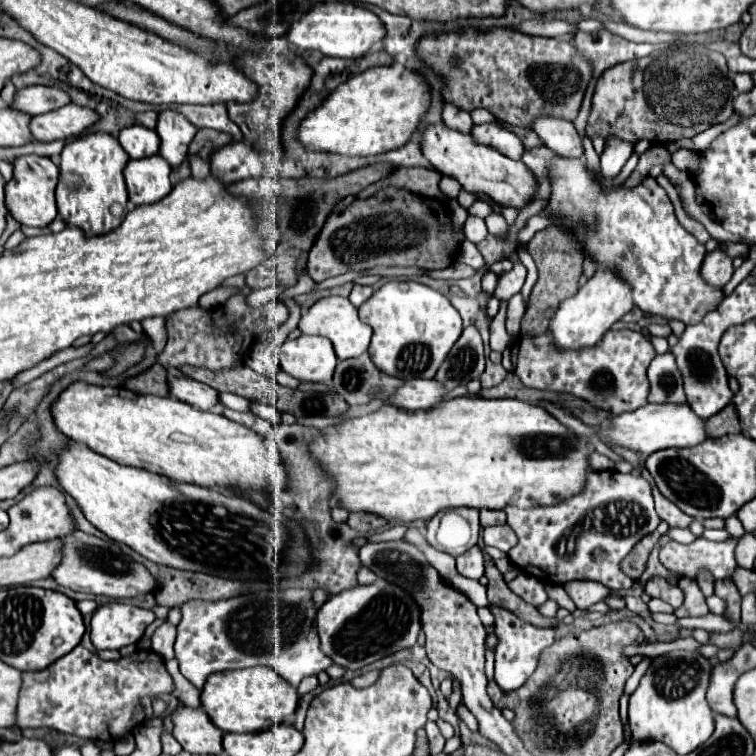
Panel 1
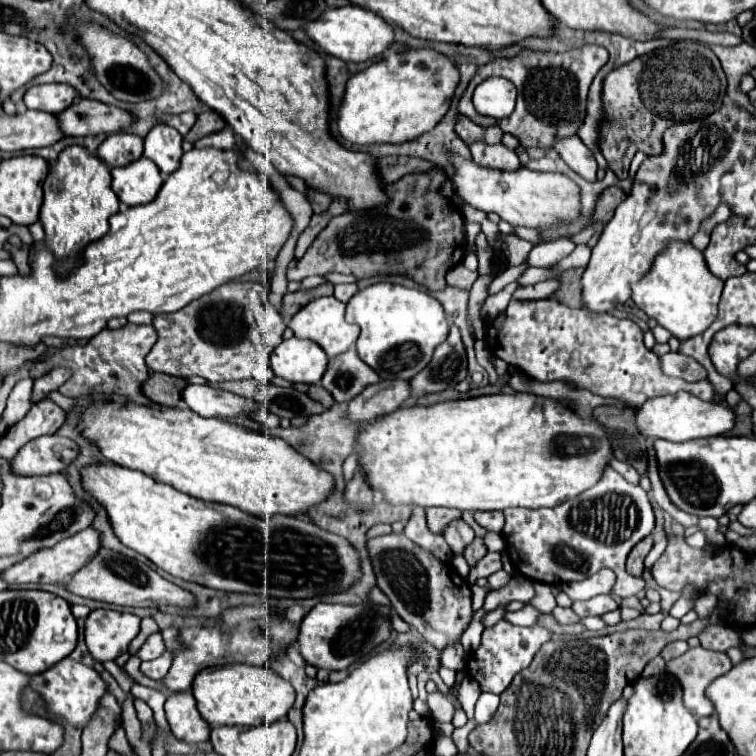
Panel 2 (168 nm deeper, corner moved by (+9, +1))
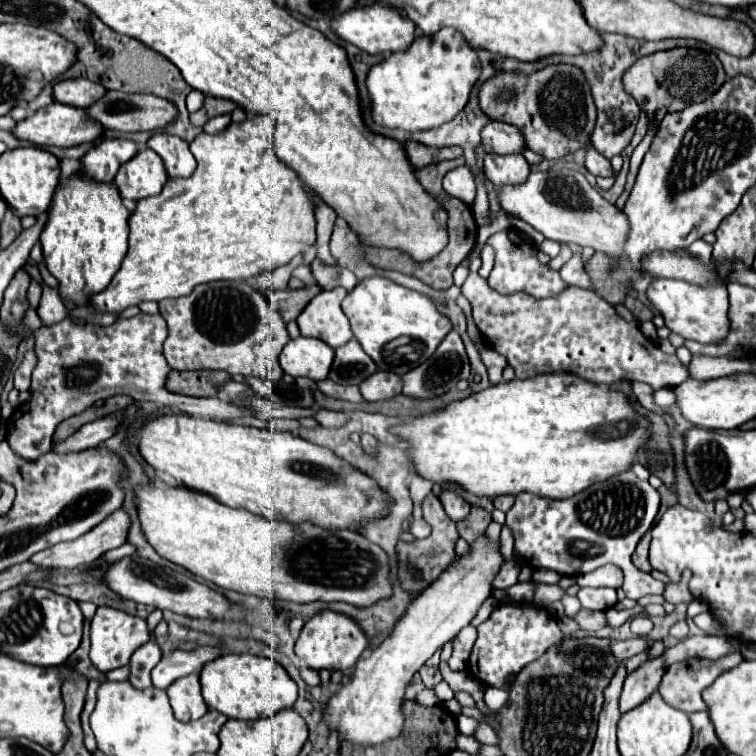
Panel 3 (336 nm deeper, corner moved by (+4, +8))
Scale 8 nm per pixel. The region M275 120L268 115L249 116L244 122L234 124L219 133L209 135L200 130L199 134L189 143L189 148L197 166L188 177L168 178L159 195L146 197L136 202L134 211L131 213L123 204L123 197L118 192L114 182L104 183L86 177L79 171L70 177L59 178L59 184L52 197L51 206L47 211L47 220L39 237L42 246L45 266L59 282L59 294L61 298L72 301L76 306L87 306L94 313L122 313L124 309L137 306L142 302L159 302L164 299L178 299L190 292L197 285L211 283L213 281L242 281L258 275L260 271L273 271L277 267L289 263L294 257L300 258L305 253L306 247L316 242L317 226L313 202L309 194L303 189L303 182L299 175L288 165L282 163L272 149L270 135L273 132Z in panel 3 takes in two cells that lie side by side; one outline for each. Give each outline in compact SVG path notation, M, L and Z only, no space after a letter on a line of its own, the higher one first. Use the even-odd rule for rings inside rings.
M268 115L249 116L244 122L234 124L219 133L218 135L209 135L200 130L199 134L189 143L189 148L197 166L191 175L188 177L168 178L164 184L164 188L159 195L146 197L136 202L134 211L128 218L128 252L124 257L120 270L113 277L112 282L106 286L104 291L99 291L96 294L87 296L87 307L94 313L122 313L124 309L132 306L137 306L142 302L159 302L164 299L178 299L185 295L190 295L190 292L197 285L211 283L213 281L242 281L250 279L258 275L260 271L273 271L277 267L289 263L294 257L300 258L305 253L306 247L309 247L316 242L317 226L315 219L315 209L313 202L309 199L309 194L303 189L303 182L299 179L299 175L288 165L282 163L277 157L276 152L272 149L270 135L273 132L275 120Z
M81 171L59 178L39 243L46 268L60 284L61 298L87 306L87 296L112 282L128 252L130 215L114 182L96 181Z

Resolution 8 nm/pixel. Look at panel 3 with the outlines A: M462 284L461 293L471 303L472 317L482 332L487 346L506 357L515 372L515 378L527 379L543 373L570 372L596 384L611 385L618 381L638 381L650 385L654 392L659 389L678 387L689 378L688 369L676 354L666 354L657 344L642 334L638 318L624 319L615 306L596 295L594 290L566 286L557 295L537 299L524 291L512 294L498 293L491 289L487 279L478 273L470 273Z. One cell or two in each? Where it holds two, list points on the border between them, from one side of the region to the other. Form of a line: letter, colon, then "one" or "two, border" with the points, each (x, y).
A: one

